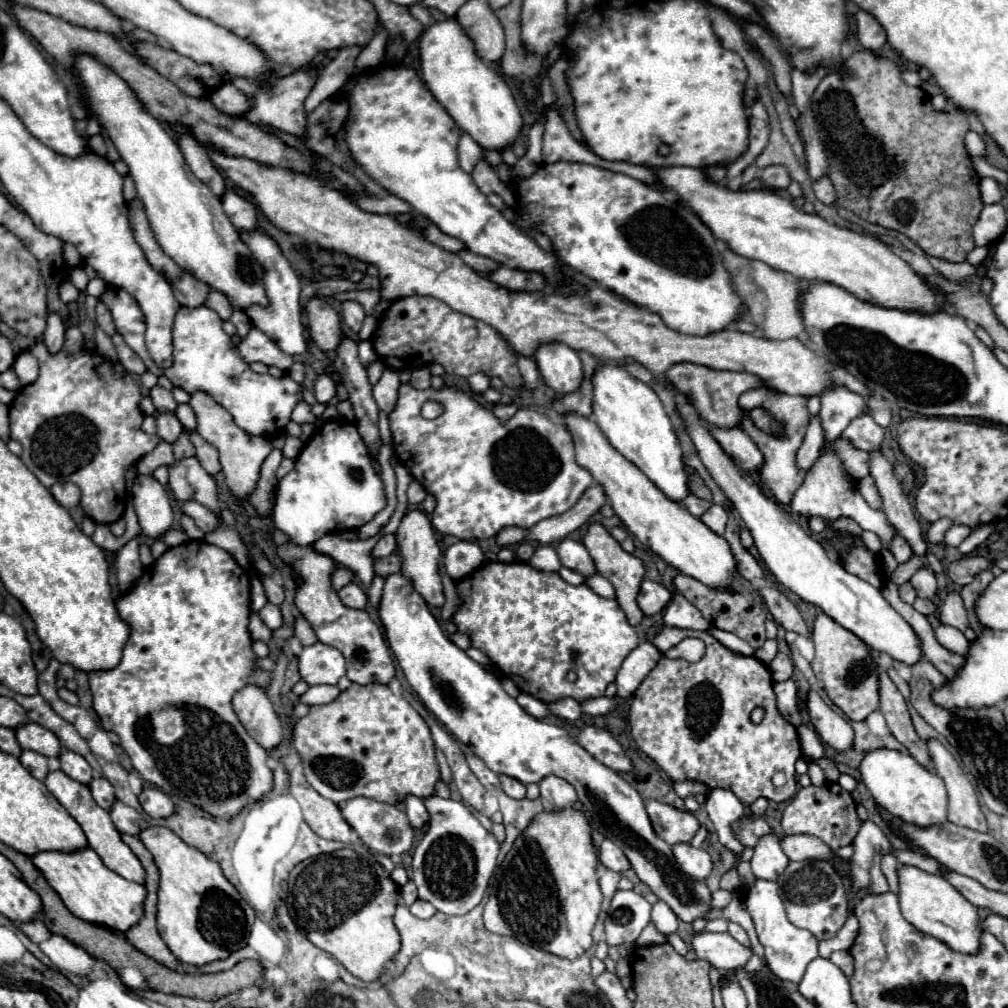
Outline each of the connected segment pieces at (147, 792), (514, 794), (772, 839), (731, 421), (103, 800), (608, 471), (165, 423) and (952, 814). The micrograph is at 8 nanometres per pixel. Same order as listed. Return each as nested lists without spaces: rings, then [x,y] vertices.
[[[154,786],[144,788],[142,794],[138,796],[138,800],[140,800],[144,812],[152,818],[166,818],[168,814],[174,812],[174,802],[160,788],[154,788]]]
[[[500,776],[500,782],[502,782],[502,790],[510,796],[510,798],[516,798],[516,800],[522,800],[526,798],[526,786],[514,778],[508,778],[508,776]]]
[[[768,834],[768,836],[760,838],[760,842],[756,844],[750,864],[752,864],[752,872],[754,872],[756,878],[774,882],[788,868],[790,860],[782,852],[778,838],[774,834]]]
[[[682,362],[682,364],[672,366],[666,372],[666,380],[672,382],[676,386],[676,390],[680,390],[680,392],[690,396],[692,404],[696,406],[698,414],[702,416],[702,420],[708,426],[716,426],[716,428],[726,428],[728,430],[728,428],[738,428],[744,418],[750,418],[756,424],[756,428],[760,428],[762,432],[778,436],[778,438],[784,436],[784,424],[780,420],[774,420],[768,410],[764,410],[764,408],[742,410],[738,406],[738,398],[744,392],[754,390],[754,388],[766,388],[766,384],[756,374],[750,374],[750,372],[730,372],[730,370],[712,370],[708,366]]]
[[[92,778],[90,784],[88,784],[90,792],[92,792],[92,798],[96,800],[98,806],[102,806],[104,810],[108,810],[108,806],[112,806],[112,802],[116,800],[114,796],[114,790],[112,790],[112,784],[106,780],[106,778]]]
[[[566,412],[562,418],[566,430],[572,434],[576,462],[594,476],[596,484],[604,488],[614,514],[624,522],[624,526],[644,546],[648,546],[670,566],[678,568],[682,574],[692,576],[706,586],[730,590],[730,584],[736,578],[736,562],[732,558],[728,542],[722,536],[712,534],[712,530],[708,530],[702,520],[692,516],[686,508],[668,500],[632,462],[628,462],[610,446],[592,418],[580,416],[576,412]]]
[[[156,414],[156,422],[158,422],[156,434],[168,444],[174,444],[180,438],[180,434],[184,432],[184,426],[180,424],[180,420],[174,414]]]
[[[928,742],[928,750],[932,754],[936,774],[948,786],[948,820],[964,828],[988,832],[988,822],[980,810],[978,792],[966,778],[956,758],[940,742]]]

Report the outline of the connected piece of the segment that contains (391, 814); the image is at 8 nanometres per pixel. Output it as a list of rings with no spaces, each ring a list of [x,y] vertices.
[[[352,798],[340,806],[340,812],[342,812],[344,820],[358,832],[360,840],[366,846],[370,846],[374,852],[386,854],[386,856],[400,856],[402,852],[410,850],[412,836],[414,836],[412,826],[408,822],[408,816],[400,814],[392,804],[376,802],[370,798]]]

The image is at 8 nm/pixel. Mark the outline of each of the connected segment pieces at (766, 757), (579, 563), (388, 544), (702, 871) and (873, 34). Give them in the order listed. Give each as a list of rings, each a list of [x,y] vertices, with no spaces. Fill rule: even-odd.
[[[664,628],[660,630],[660,634],[656,634],[656,638],[652,638],[652,644],[658,650],[670,650],[672,646],[676,646],[680,640],[688,636],[704,640],[706,654],[702,656],[702,660],[686,662],[682,658],[676,658],[676,660],[660,658],[656,668],[644,678],[644,682],[638,686],[638,690],[632,696],[628,722],[630,722],[632,738],[636,740],[638,748],[644,754],[648,754],[674,782],[696,780],[706,784],[712,790],[728,788],[738,796],[742,804],[748,804],[748,806],[756,802],[758,798],[768,798],[772,802],[790,800],[798,790],[794,764],[802,756],[802,752],[800,752],[800,740],[798,740],[796,728],[776,708],[776,694],[772,688],[770,668],[764,662],[756,660],[754,656],[742,656],[732,652],[730,648],[722,646],[716,638],[712,638],[708,632]],[[754,708],[764,708],[764,718],[760,724],[754,724],[750,720],[750,714]],[[776,772],[786,774],[786,784],[780,788],[772,784],[772,776]]]
[[[564,538],[556,544],[556,554],[560,556],[562,566],[572,568],[584,576],[592,576],[596,570],[592,566],[592,558],[582,542],[576,542],[572,538]]]
[[[388,534],[388,536],[382,536],[378,540],[378,544],[372,548],[372,558],[378,560],[378,558],[384,558],[384,556],[390,556],[396,548],[396,536]]]
[[[676,844],[674,848],[676,862],[680,864],[682,872],[696,880],[706,880],[712,872],[712,858],[702,848],[692,848],[690,844]]]
[[[858,10],[858,14],[856,14],[856,32],[858,32],[860,44],[866,50],[878,50],[886,42],[884,28],[866,10]]]

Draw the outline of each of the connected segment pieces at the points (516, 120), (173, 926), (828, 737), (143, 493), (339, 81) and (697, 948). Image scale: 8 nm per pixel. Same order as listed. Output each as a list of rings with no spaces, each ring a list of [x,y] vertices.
[[[454,18],[428,26],[420,36],[418,48],[422,78],[428,90],[464,132],[488,150],[502,150],[514,142],[522,128],[522,118],[512,92],[502,76],[482,62],[476,54],[474,42],[464,34],[462,26]]]
[[[164,826],[144,828],[138,838],[150,850],[160,870],[156,926],[170,952],[180,962],[200,966],[242,948],[256,912],[226,880],[220,866]]]
[[[810,690],[808,700],[806,700],[806,710],[808,710],[810,722],[814,724],[814,730],[818,732],[822,742],[826,742],[828,746],[832,746],[838,752],[852,750],[854,730],[852,730],[850,722],[844,720],[842,716],[838,716],[832,708],[828,708],[822,702],[822,698],[818,696],[818,692]]]
[[[138,476],[132,486],[132,502],[142,534],[158,540],[172,526],[172,506],[168,492],[152,476]]]
[[[358,46],[344,48],[344,50],[340,50],[336,54],[334,60],[330,60],[330,64],[322,70],[322,76],[316,80],[312,92],[304,100],[304,110],[306,112],[312,112],[322,100],[326,100],[332,94],[336,94],[336,90],[352,76],[354,60],[360,54],[360,50],[362,48],[358,48]]]
[[[692,932],[690,938],[696,958],[708,960],[718,970],[742,968],[744,962],[752,956],[752,950],[740,946],[730,934],[712,934],[712,932]]]

